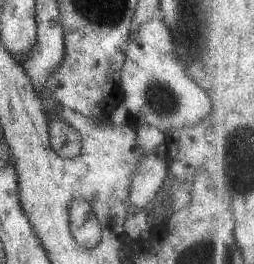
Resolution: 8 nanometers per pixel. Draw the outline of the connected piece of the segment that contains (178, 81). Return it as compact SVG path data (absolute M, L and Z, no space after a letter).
M158 17L141 24L136 37L126 45L125 59L120 69L121 103L126 107L128 123L133 129L151 126L165 134L166 139L182 128L191 128L209 113L210 97L206 90L197 85L186 71L179 58L174 54L174 41L169 28Z

